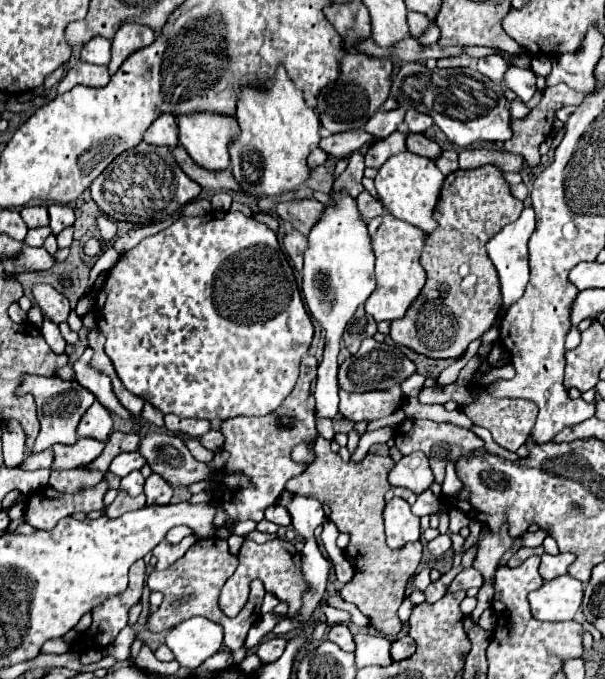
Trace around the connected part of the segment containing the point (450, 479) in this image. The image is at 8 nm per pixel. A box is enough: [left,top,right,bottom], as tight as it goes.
[442,461,463,495]

